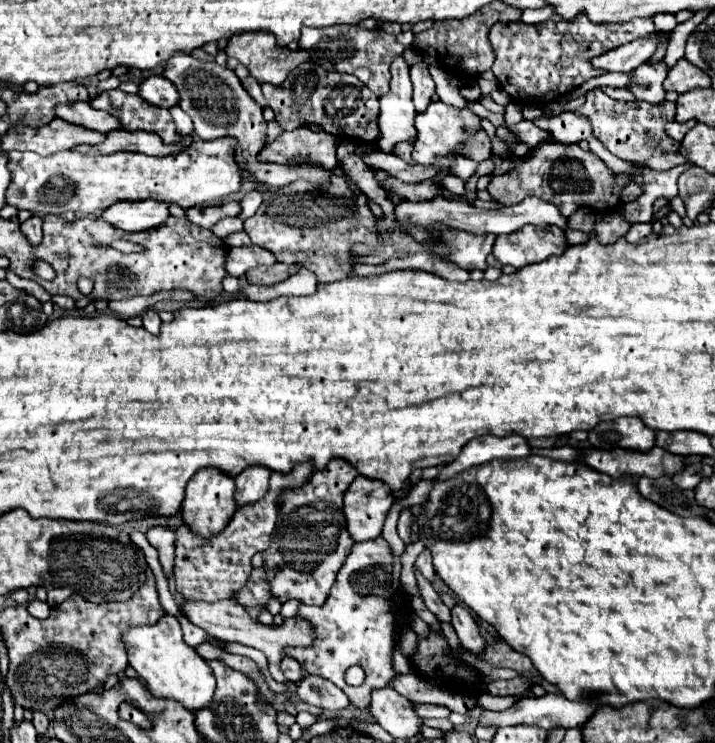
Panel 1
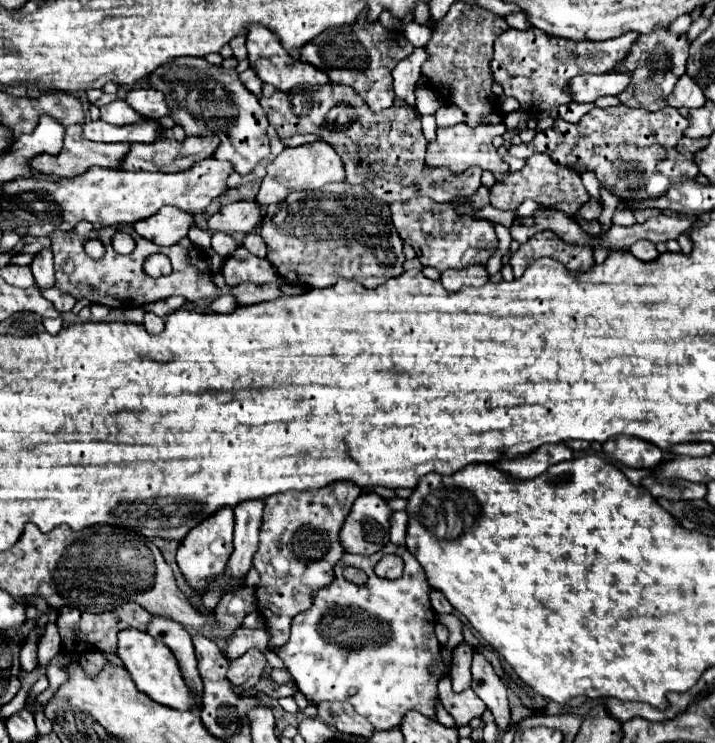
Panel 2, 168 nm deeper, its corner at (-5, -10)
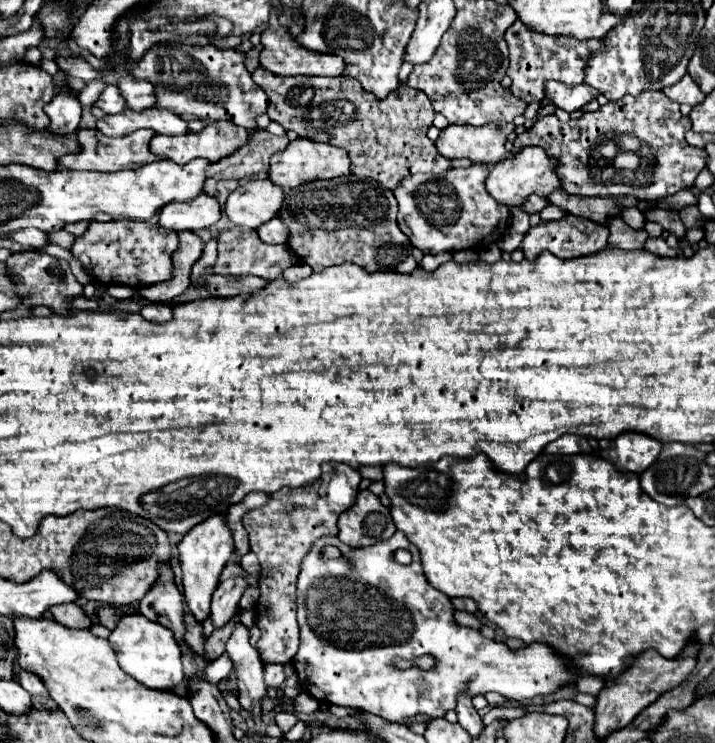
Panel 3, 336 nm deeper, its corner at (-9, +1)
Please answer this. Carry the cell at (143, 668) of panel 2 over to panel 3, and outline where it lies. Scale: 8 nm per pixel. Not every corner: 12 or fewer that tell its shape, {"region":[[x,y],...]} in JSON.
{"region":[[123,616],[109,644],[147,688],[185,678],[173,632]]}

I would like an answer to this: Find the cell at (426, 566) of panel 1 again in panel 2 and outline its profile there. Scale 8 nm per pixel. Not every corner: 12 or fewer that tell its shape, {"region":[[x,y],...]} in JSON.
{"region":[[431,589],[431,605],[437,613],[453,613],[447,599]]}

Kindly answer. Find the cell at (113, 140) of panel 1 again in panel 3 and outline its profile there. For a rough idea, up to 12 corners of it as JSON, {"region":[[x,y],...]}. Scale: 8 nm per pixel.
{"region":[[231,122],[201,132],[153,136],[149,150],[187,164],[219,162],[241,148],[247,132]]}

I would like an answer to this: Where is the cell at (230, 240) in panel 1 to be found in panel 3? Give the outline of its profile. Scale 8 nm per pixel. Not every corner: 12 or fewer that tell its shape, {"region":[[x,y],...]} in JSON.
{"region":[[275,216],[257,228],[267,244],[281,244],[289,230]]}

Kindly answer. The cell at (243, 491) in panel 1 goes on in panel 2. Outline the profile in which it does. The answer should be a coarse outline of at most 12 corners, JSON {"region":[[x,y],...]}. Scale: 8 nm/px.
{"region":[[263,501],[235,509],[233,553],[225,571],[247,577],[259,545]]}

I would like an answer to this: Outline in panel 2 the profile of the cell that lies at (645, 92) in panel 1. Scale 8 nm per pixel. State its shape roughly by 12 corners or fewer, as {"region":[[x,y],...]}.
{"region":[[663,25],[633,43],[613,73],[617,99],[659,111],[685,73],[689,41]]}

